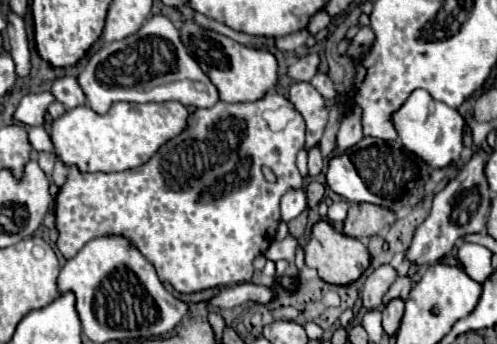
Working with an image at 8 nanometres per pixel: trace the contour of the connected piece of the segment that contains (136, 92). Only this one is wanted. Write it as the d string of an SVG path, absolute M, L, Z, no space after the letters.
M151 16L139 32L99 48L89 56L77 80L87 96L87 104L99 114L105 114L113 102L177 100L187 108L211 108L219 100L217 88L187 52L179 30L165 16Z

